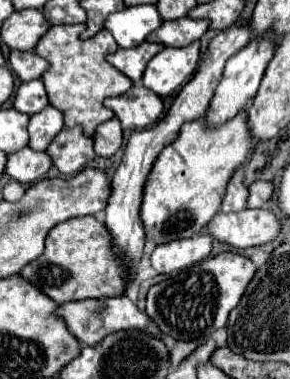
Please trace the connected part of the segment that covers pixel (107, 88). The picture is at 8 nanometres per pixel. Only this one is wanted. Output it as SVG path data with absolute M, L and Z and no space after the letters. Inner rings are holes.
M54 25L38 41L34 51L50 63L48 71L42 75L42 83L50 105L64 113L64 127L82 125L84 133L92 137L100 123L114 117L114 113L104 107L104 99L126 93L132 87L132 81L106 61L106 55L118 49L114 37L102 29L98 35L82 41L80 33L84 29L84 25Z

